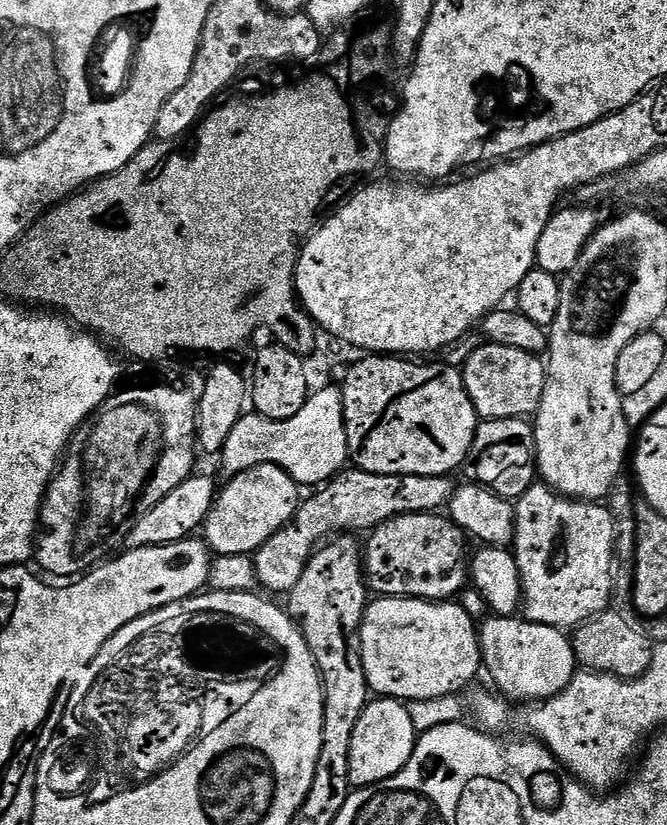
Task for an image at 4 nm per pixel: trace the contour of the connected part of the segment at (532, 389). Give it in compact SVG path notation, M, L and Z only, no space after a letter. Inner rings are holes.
M481 343L461 365L463 385L481 419L521 419L532 415L541 404L546 366L535 353L510 346Z

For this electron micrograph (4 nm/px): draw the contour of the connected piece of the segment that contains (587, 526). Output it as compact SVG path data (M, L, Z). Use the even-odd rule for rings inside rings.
M537 482L515 501L514 555L520 571L522 612L529 621L572 630L599 612L609 611L612 600L612 564L616 555L616 520L611 507L600 502L570 500L543 482Z

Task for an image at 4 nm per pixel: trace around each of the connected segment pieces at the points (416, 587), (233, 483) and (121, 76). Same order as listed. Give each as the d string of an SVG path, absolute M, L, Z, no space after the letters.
M419 512L395 516L393 520L387 520L385 524L371 529L368 538L368 545L365 543L362 548L362 563L367 587L377 597L412 596L415 600L448 602L459 597L469 583L470 552L464 549L466 536L447 515Z
M277 465L254 466L240 472L219 489L216 501L202 525L202 539L216 556L242 554L252 556L282 526L294 518L302 503L302 488Z
M140 12L140 16L112 16L112 20L96 32L96 40L92 40L92 48L88 48L88 60L84 60L84 84L88 84L92 104L116 104L116 100L124 100L124 96L132 92L136 68L140 68L140 52L144 52L148 36L152 36L152 24L148 24L144 12Z

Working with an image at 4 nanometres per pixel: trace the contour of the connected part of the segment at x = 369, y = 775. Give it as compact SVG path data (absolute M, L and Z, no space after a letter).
M387 698L373 699L362 710L362 718L358 718L358 726L354 726L354 738L350 738L349 785L353 789L369 788L371 784L401 772L406 762L410 762L417 739L407 703Z

